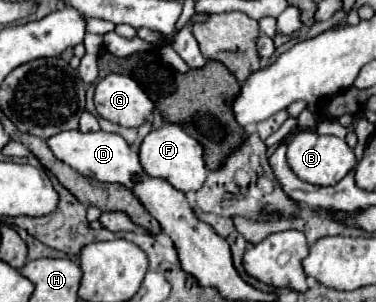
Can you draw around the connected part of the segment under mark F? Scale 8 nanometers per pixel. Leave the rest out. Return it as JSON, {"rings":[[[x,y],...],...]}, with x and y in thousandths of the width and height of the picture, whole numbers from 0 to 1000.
{"rings":[[[436,407],[426,427],[399,434],[372,480],[367,520],[388,579],[415,586],[415,593],[441,593],[463,626],[484,639],[527,632],[543,613],[548,579],[553,579],[537,487],[479,414],[463,414],[463,407]]]}

